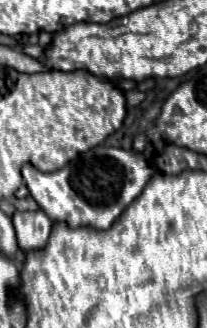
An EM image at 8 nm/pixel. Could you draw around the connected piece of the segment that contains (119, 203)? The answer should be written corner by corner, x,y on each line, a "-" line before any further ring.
97,145
81,153
63,169
53,173
37,171
29,163
21,169
23,181
31,197
53,221
65,221
73,227
91,225
95,229
109,229
109,225
117,221
123,209
141,193
153,173
153,167
143,155
105,145

